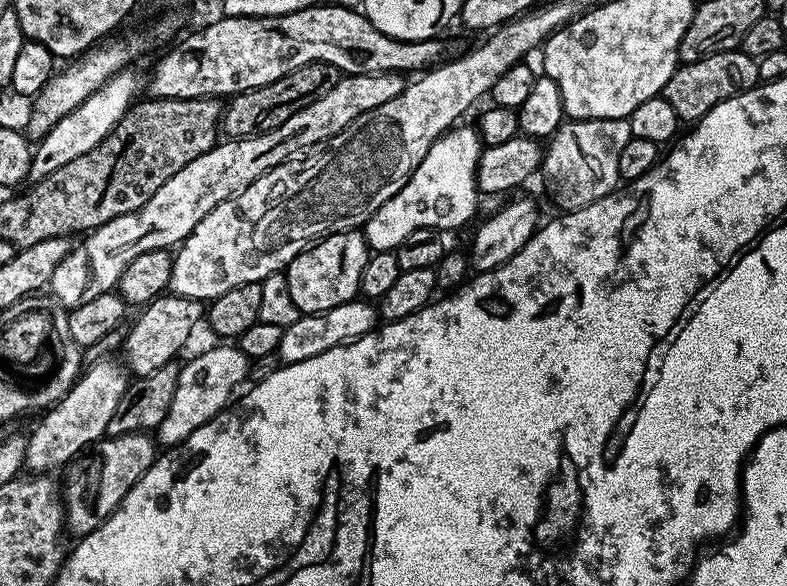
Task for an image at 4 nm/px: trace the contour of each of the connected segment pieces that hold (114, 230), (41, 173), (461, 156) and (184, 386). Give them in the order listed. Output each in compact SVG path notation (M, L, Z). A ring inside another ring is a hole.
M398 72L341 75L338 86L334 86L330 94L318 98L318 102L310 102L306 110L298 110L298 114L286 118L282 126L269 132L260 132L257 136L218 142L206 150L206 154L182 166L182 170L165 182L162 190L158 190L158 194L154 194L146 206L130 214L122 214L87 233L81 239L84 241L77 248L75 245L66 258L58 262L58 270L54 270L52 275L51 295L71 310L98 298L98 294L113 291L119 285L122 270L126 270L126 266L130 266L138 254L146 254L146 250L172 250L183 244L194 226L198 226L198 222L202 222L202 218L206 218L214 206L226 202L232 196L239 196L246 186L262 178L262 174L274 166L284 163L289 156L330 139L350 126L354 118L382 106L382 102L390 102L390 98L398 98L404 93L405 87L405 77Z
M125 70L110 78L106 86L102 86L82 106L75 108L66 118L62 118L44 136L39 137L32 154L32 165L28 171L28 180L35 182L46 179L54 170L66 166L74 158L94 150L102 138L106 138L114 130L114 126L120 121L132 107L137 99L136 91L142 88L142 80L132 73L132 70ZM40 144L40 145L39 145Z
M472 126L453 127L451 130L445 132L444 135L437 138L430 146L426 158L422 158L418 170L414 170L414 174L410 174L406 186L402 186L402 190L398 190L398 194L394 194L394 198L387 200L363 224L364 240L368 244L369 249L372 252L391 252L409 234L414 234L414 230L422 230L423 228L449 230L448 228L462 227L476 212L476 196L478 197L476 163L481 151L482 141L480 133Z
M231 343L221 344L224 344L221 348L208 348L205 352L198 353L188 365L185 363L181 367L178 390L174 390L174 402L170 402L170 410L166 418L162 418L158 429L161 445L175 446L190 438L190 434L194 434L198 426L202 426L207 420L213 420L219 412L229 407L233 399L232 391L243 380L245 382L249 379L250 361L245 352L239 346L232 345L231 348L228 345Z

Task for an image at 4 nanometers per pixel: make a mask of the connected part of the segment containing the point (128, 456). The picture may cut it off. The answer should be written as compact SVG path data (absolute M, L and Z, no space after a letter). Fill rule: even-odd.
M147 432L105 435L96 443L89 444L85 451L67 465L63 473L62 499L67 531L71 535L73 532L73 537L79 538L102 526L102 522L112 517L113 510L120 505L122 498L126 498L130 489L143 478L146 470L150 470L157 455L157 441Z

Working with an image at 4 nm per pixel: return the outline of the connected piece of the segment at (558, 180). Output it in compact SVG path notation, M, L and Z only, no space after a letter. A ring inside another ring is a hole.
M627 118L619 120L568 120L551 136L544 148L542 177L548 196L561 213L582 210L590 202L609 196L621 183L618 158L630 142L632 127Z

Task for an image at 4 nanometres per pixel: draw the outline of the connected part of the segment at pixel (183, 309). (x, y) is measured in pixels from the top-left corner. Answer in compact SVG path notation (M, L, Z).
M165 294L156 300L143 305L140 317L132 324L132 329L127 330L123 337L122 355L123 363L133 377L154 374L161 366L173 363L176 355L188 344L196 323L203 321L206 316L206 308L201 301L182 298Z

